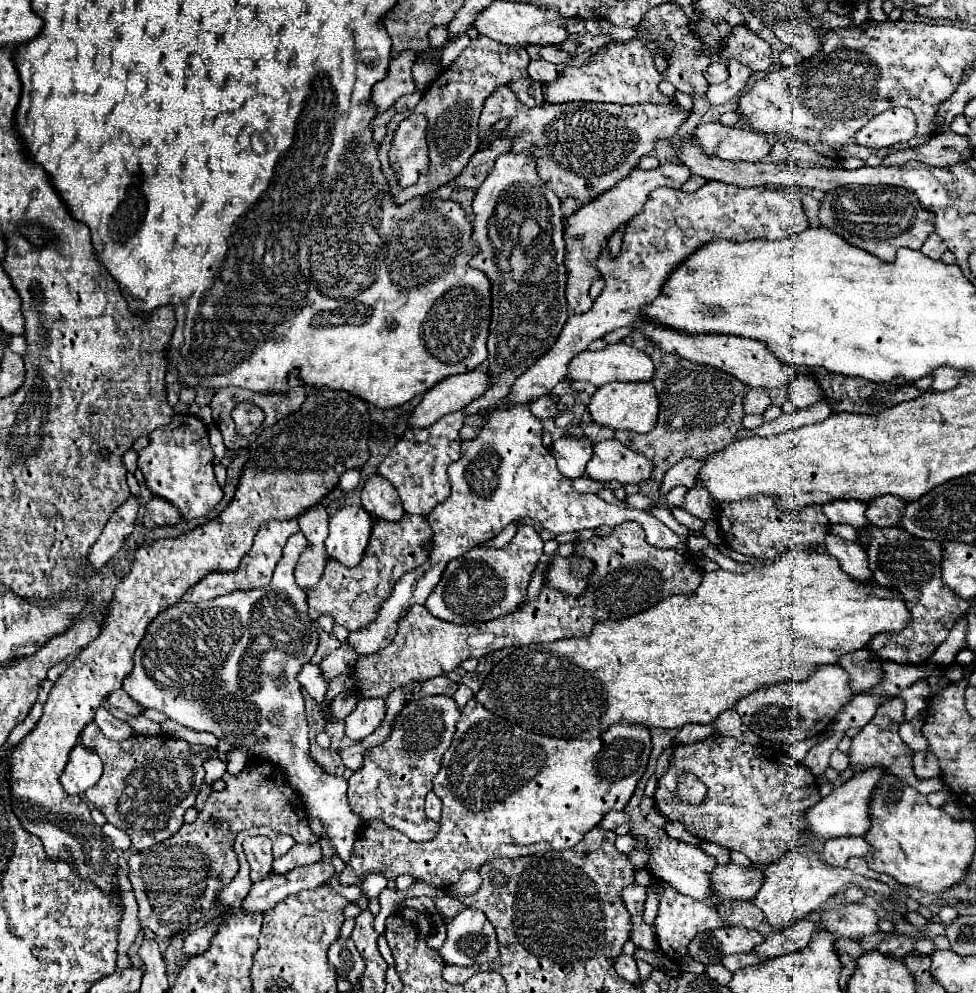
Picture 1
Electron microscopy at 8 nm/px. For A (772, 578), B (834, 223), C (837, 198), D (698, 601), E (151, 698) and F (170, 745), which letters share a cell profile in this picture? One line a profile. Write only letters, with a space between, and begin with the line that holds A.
A D
B C
E
F

